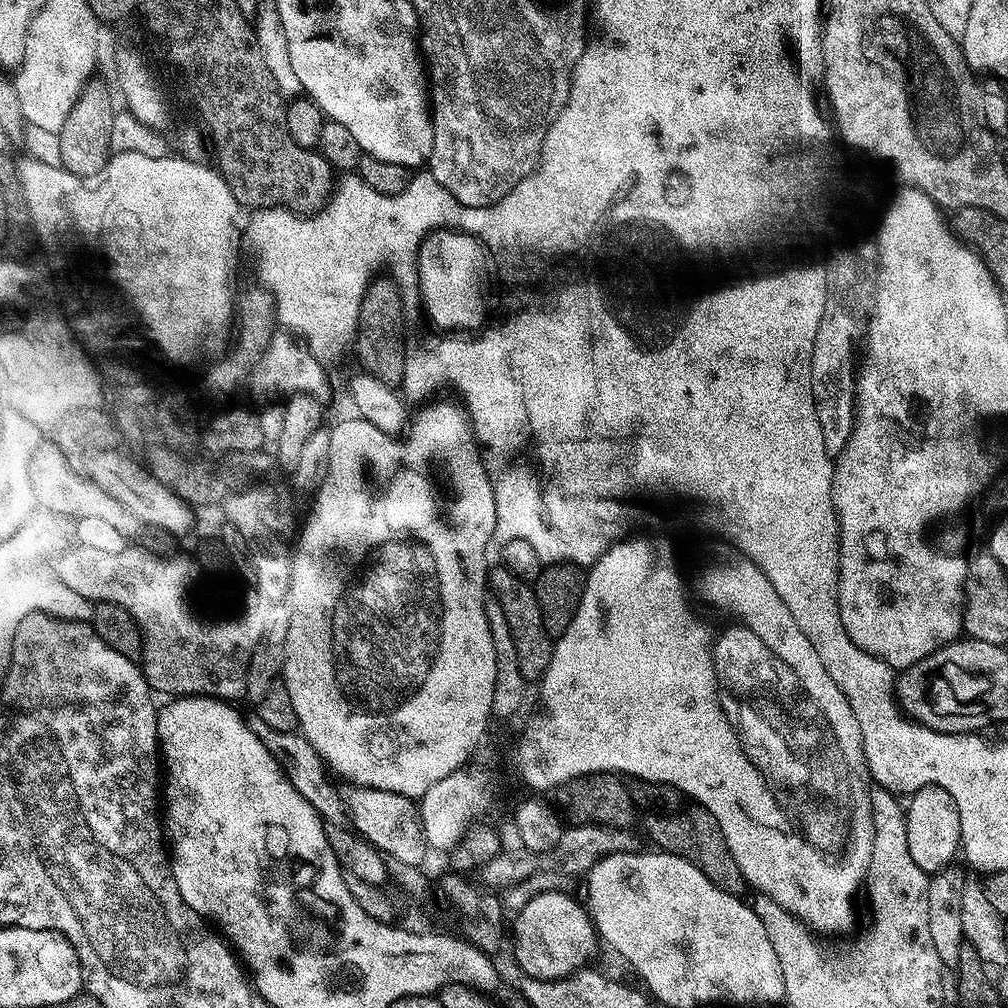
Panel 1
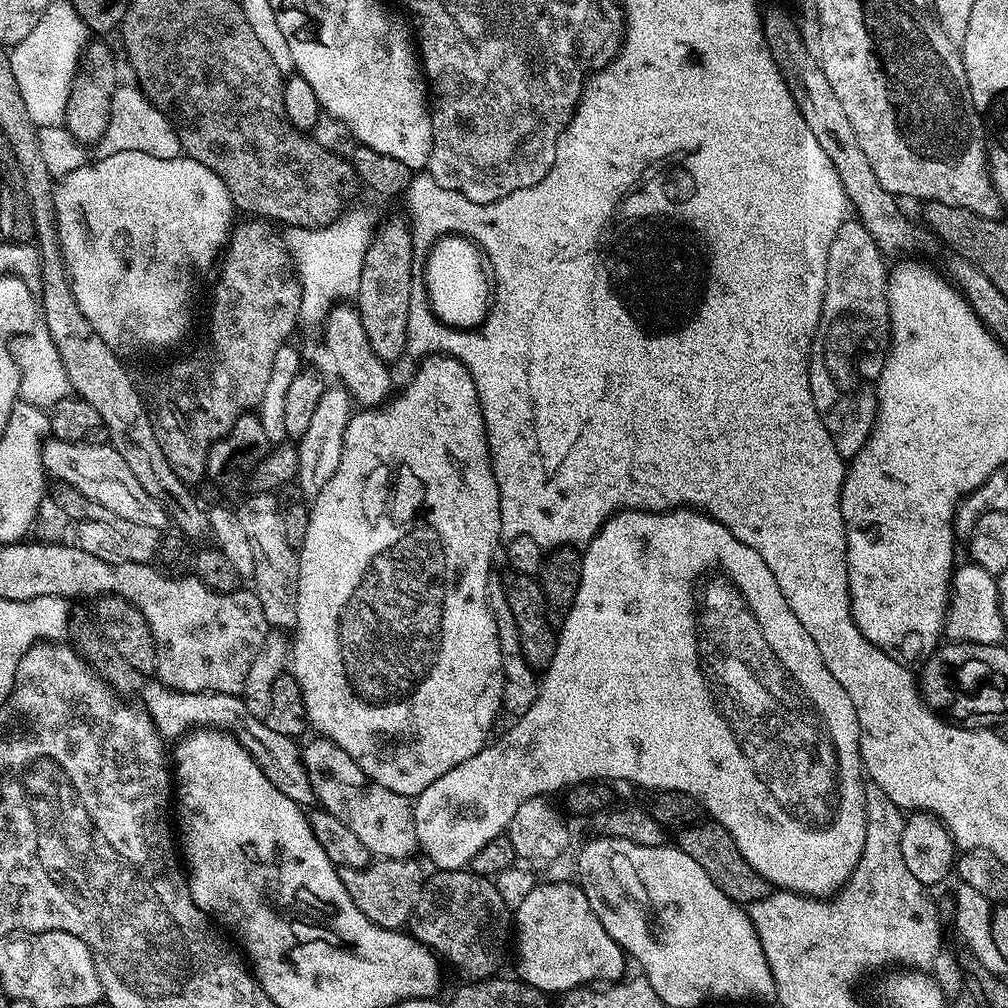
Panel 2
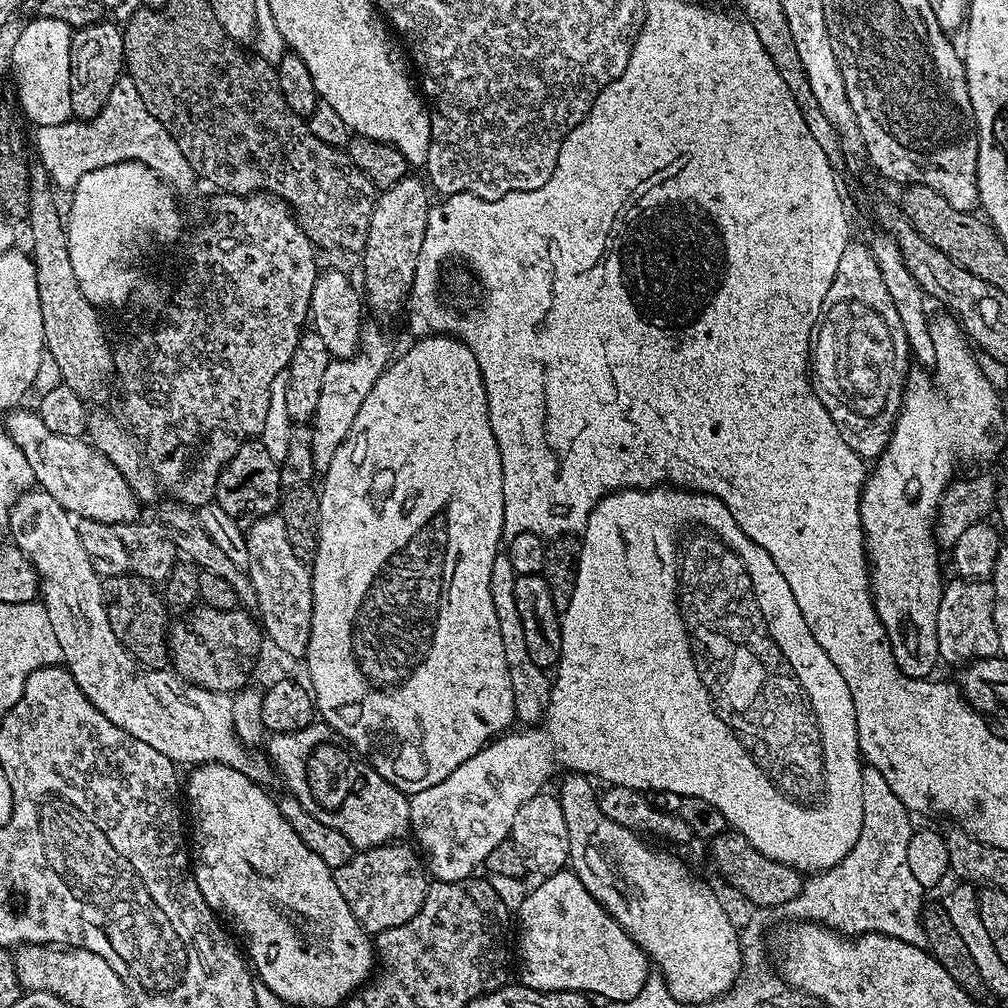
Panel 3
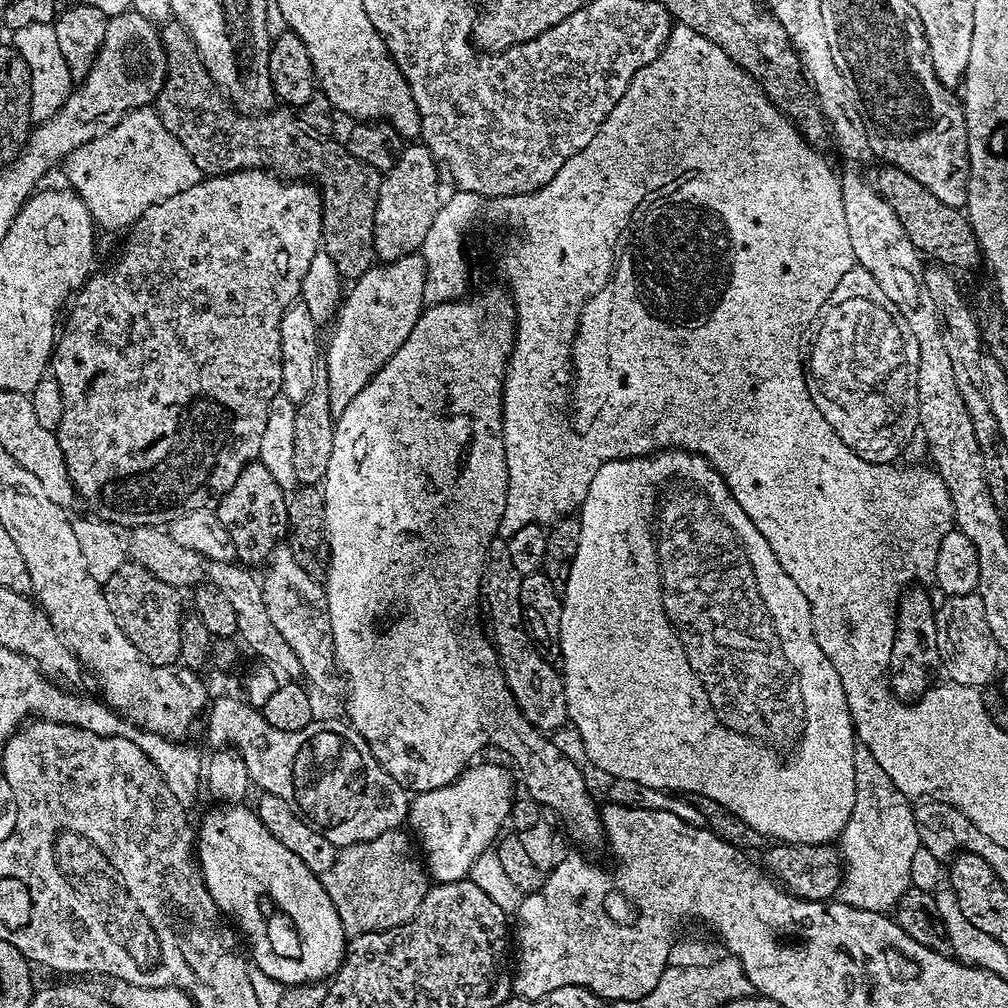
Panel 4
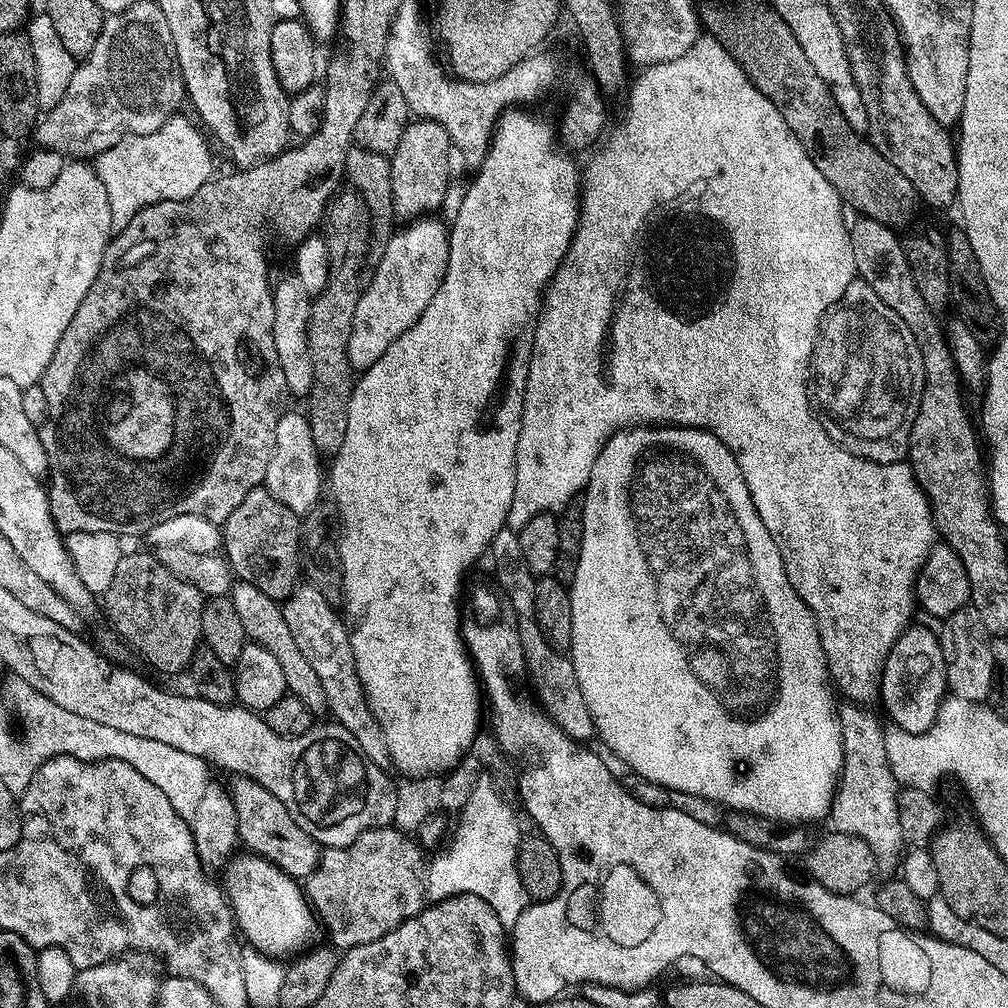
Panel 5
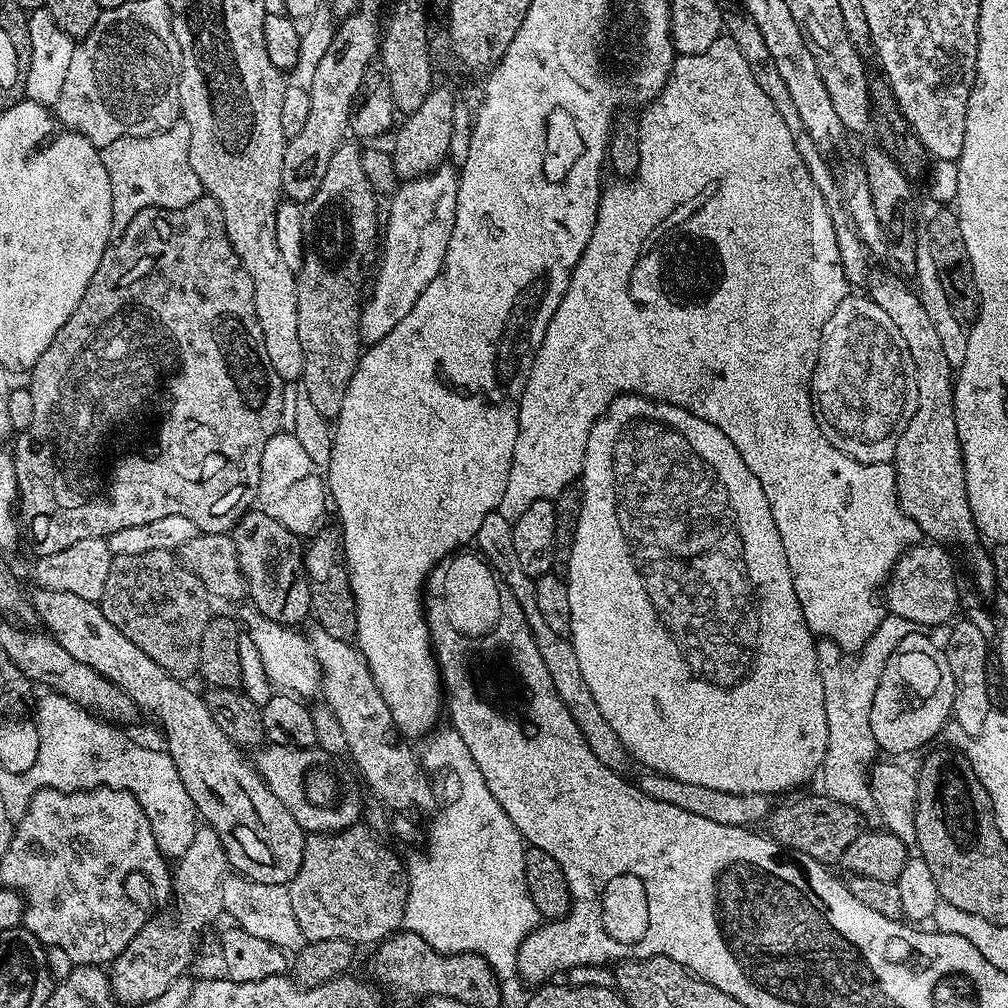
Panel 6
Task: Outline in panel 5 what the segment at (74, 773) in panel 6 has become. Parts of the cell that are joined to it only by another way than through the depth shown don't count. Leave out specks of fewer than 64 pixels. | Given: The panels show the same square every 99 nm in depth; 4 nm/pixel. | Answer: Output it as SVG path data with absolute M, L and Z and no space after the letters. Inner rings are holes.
M8 684L7 697L15 703L24 721L28 732L24 748L28 748L28 756L32 756L32 760L36 760L36 756L42 756L45 760L54 756L89 762L105 758L120 760L134 769L143 780L153 784L156 791L167 797L177 809L187 809L193 803L194 793L205 787L202 772L206 770L206 765L194 754L182 754L182 750L174 750L174 746L166 746L166 742L134 738L134 734L122 734L122 730L113 730L100 722L90 722L90 718L78 718L78 714L62 710L62 706L50 702L50 698L23 684Z

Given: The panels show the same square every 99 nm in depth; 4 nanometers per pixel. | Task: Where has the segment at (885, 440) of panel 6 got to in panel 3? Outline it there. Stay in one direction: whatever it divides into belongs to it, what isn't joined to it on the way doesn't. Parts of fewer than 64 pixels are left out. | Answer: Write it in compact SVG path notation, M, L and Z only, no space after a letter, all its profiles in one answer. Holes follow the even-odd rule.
M878 274L836 275L830 290L826 290L826 298L822 302L818 327L814 332L814 347L810 353L810 368L814 373L814 387L818 398L822 402L822 406L826 406L830 418L834 418L846 446L850 446L850 450L854 450L862 458L875 458L884 452L884 447L886 447L888 440L892 436L892 427L896 425L896 415L900 413L900 403L904 401L904 386L907 384L910 375L910 367L908 368L910 353L908 351L906 330L902 330L902 318L898 318L898 310L894 306L894 298L890 298L890 290L876 288L876 284L878 284L876 278L878 278Z

